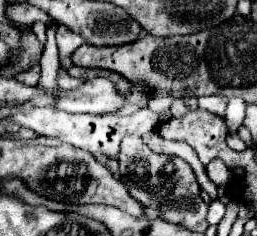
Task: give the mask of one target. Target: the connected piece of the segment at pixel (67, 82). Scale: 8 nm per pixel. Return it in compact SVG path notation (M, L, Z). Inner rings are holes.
M60 70L60 72L58 72L58 86L60 86L62 90L74 90L74 88L78 88L80 84L84 84L84 80L78 80L78 78L68 76L66 70Z

